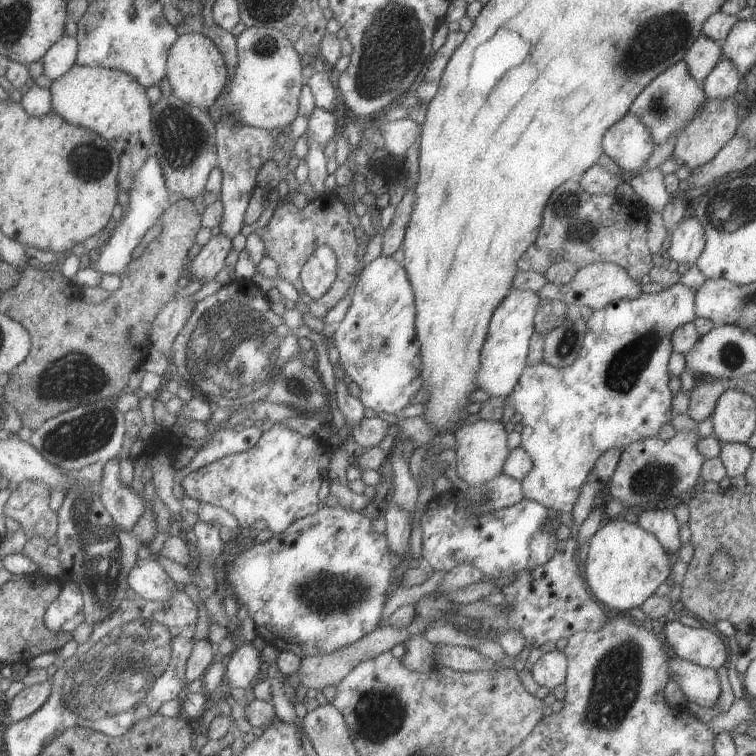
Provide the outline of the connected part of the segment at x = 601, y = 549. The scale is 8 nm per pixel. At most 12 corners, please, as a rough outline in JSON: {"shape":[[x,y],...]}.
{"shape":[[603,521],[583,578],[610,611],[669,582],[674,557],[636,523]]}

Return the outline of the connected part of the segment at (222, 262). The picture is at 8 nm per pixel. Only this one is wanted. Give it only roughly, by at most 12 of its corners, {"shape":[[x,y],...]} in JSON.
{"shape":[[219,233],[189,263],[191,281],[211,282],[233,242]]}

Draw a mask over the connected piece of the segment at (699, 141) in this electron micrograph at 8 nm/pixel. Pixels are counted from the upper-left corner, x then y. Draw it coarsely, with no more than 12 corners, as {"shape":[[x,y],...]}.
{"shape":[[733,97],[706,98],[671,157],[701,168],[733,138]]}

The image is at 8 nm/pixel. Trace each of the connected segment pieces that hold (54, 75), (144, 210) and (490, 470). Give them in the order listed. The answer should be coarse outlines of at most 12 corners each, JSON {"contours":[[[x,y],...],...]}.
{"contours":[[[63,36],[42,59],[51,81],[77,65],[79,42]],[[159,158],[137,172],[111,240],[88,266],[117,276],[173,206]],[[478,420],[454,431],[455,473],[479,486],[502,473],[504,424]]]}

